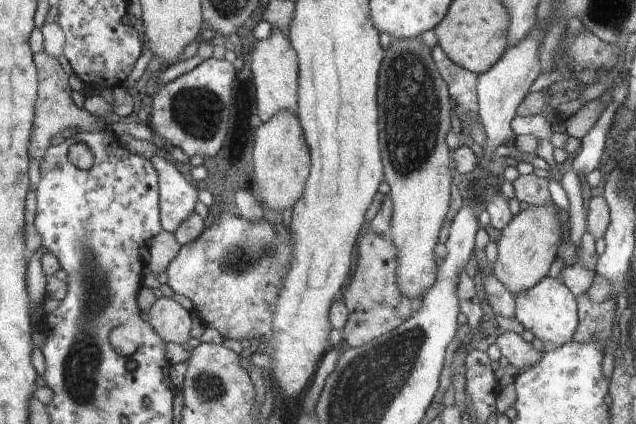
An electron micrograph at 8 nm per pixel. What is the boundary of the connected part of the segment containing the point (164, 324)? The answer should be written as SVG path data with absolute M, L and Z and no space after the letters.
M162 296L157 298L149 310L149 322L165 342L173 342L185 347L191 332L189 312L174 298Z

